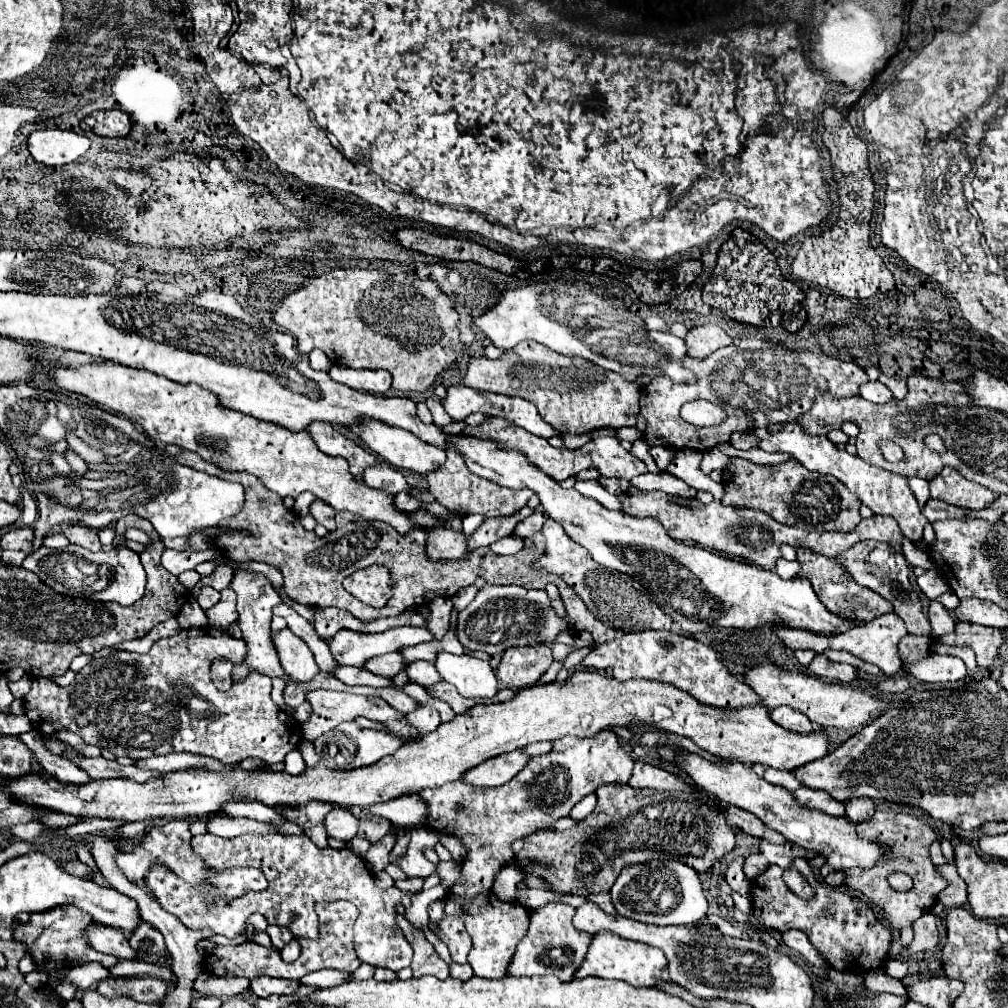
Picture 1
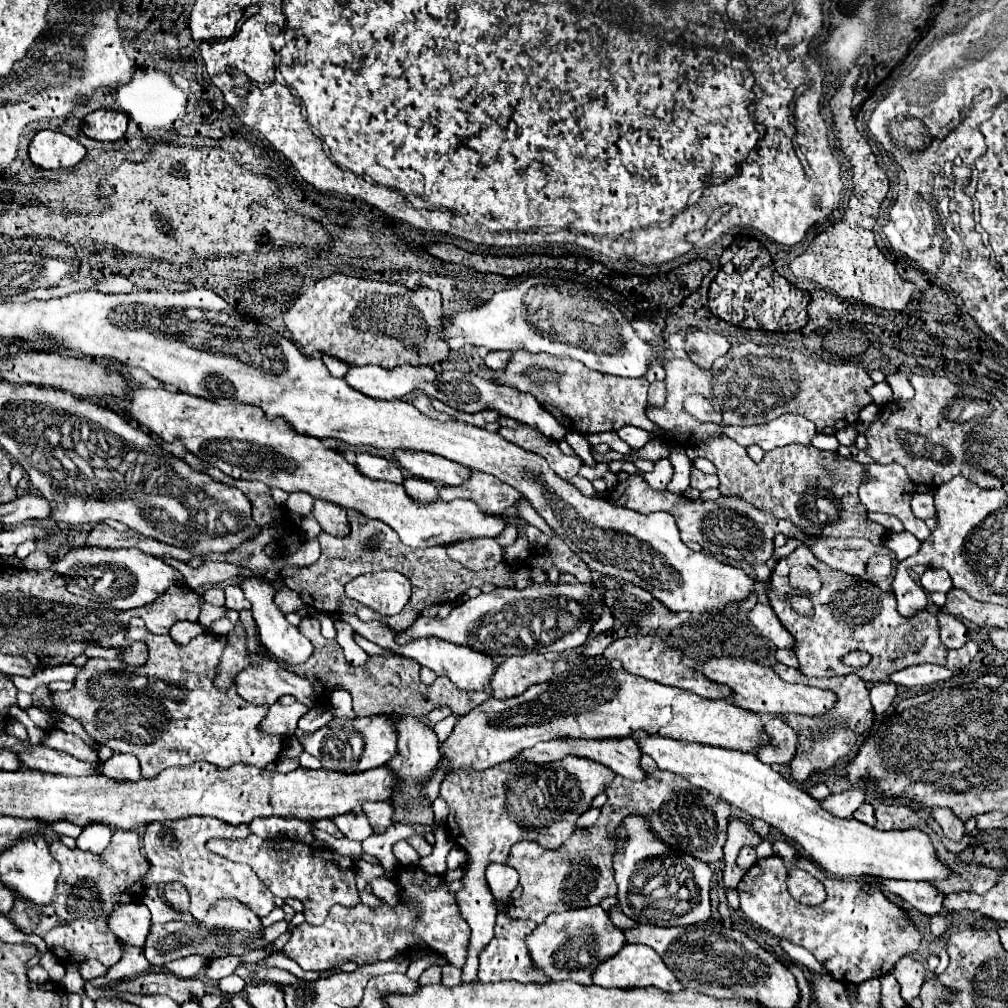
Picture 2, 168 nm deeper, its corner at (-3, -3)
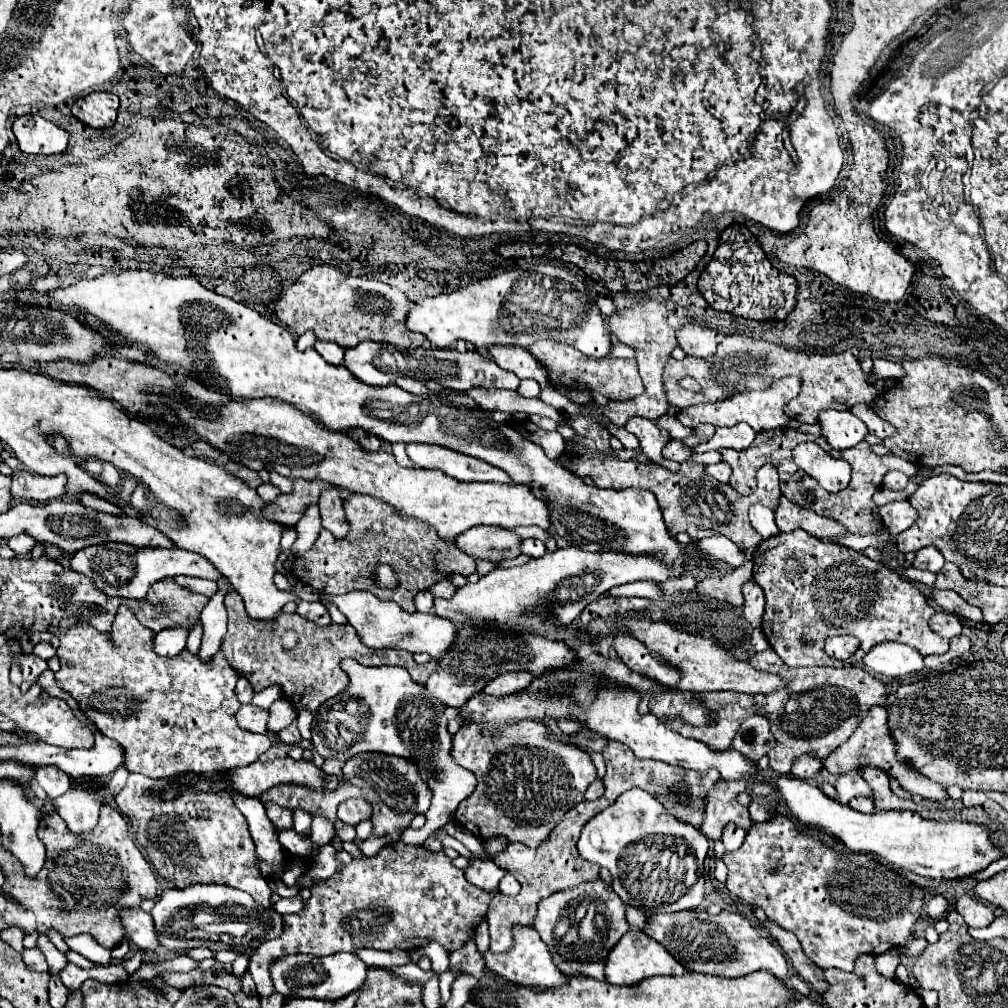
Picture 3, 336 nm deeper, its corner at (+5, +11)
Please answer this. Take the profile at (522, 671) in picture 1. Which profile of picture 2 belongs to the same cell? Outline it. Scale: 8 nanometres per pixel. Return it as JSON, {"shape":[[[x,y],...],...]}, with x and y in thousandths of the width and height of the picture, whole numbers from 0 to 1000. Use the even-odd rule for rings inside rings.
{"shape":[[[521,649],[503,653],[489,669],[489,690],[503,694],[519,688],[525,681],[545,677],[549,673],[549,655],[539,649]]]}

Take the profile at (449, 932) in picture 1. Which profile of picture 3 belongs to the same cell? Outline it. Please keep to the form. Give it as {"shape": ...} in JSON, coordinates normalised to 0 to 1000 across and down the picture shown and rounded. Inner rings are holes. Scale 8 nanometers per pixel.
{"shape":[[[388,835],[380,839],[372,849],[350,851],[346,857],[340,857],[326,873],[314,875],[311,879],[311,889],[305,893],[305,901],[297,907],[281,909],[283,921],[281,927],[273,933],[259,935],[255,944],[249,948],[247,964],[253,974],[255,986],[265,988],[273,984],[268,969],[268,958],[279,948],[287,946],[311,946],[326,948],[332,944],[348,944],[356,940],[370,942],[414,942],[426,935],[436,935],[441,942],[449,944],[461,935],[471,931],[473,919],[483,907],[483,899],[495,883],[477,883],[463,875],[461,865],[447,857],[439,845],[426,845],[422,839],[400,839],[400,835]]]}

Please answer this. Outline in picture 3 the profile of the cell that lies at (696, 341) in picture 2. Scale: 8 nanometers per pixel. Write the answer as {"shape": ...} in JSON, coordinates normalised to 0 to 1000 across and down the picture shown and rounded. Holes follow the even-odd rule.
{"shape":[[[680,321],[672,327],[672,337],[680,351],[691,355],[703,355],[711,343],[711,329],[691,321]]]}

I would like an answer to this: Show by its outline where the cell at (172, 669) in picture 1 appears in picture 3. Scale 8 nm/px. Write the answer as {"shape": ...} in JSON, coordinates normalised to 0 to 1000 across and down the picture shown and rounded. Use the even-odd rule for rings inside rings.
{"shape":[[[124,601],[114,609],[112,623],[108,627],[98,627],[88,619],[74,619],[66,625],[49,621],[49,627],[59,633],[57,653],[61,657],[61,665],[55,667],[57,681],[78,696],[80,704],[94,716],[100,728],[122,740],[128,766],[140,766],[148,772],[166,772],[182,766],[211,768],[217,762],[229,764],[251,758],[269,740],[265,730],[245,726],[235,720],[233,706],[239,698],[233,692],[233,679],[237,671],[219,647],[215,647],[205,659],[186,645],[174,653],[160,653],[152,647],[154,629],[140,621]]]}

